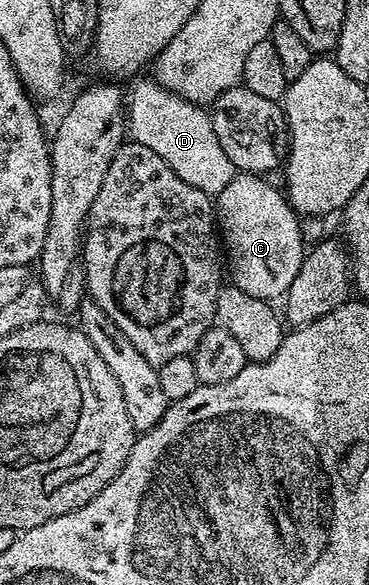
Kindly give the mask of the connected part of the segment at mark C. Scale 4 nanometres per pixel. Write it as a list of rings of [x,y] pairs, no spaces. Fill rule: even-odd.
[[[237,172],[236,177],[230,179],[230,183],[226,183],[220,193],[215,194],[214,212],[218,233],[226,250],[226,265],[230,270],[231,284],[246,291],[246,295],[254,295],[269,303],[275,302],[275,297],[283,298],[290,283],[294,283],[294,275],[298,275],[298,267],[302,267],[306,256],[304,237],[300,234],[301,218],[292,208],[287,196],[281,190],[279,193],[263,176]]]

